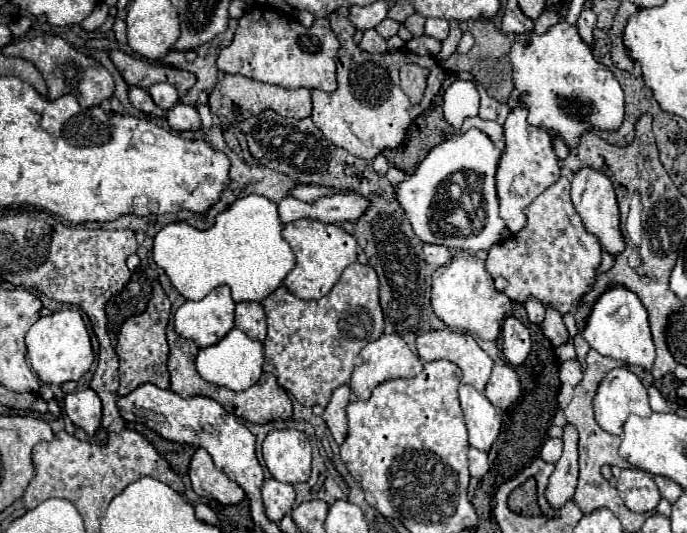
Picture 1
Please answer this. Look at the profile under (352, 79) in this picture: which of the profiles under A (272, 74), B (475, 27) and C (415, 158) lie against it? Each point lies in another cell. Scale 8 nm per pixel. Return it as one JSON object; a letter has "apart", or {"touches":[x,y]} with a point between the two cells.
{"A":{"touches":[335,60]},"B":{"touches":[442,67]},"C":{"touches":[406,131]}}

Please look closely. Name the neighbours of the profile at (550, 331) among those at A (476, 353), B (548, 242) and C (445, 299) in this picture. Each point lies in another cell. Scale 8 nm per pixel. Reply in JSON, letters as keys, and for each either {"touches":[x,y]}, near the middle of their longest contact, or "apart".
{"A":"apart","B":{"touches":[555,309]},"C":"apart"}

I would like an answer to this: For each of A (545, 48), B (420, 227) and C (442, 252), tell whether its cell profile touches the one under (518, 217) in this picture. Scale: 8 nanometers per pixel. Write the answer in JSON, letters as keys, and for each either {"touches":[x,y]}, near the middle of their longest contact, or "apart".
{"A":{"touches":[535,124]},"B":{"touches":[496,191]},"C":"apart"}

